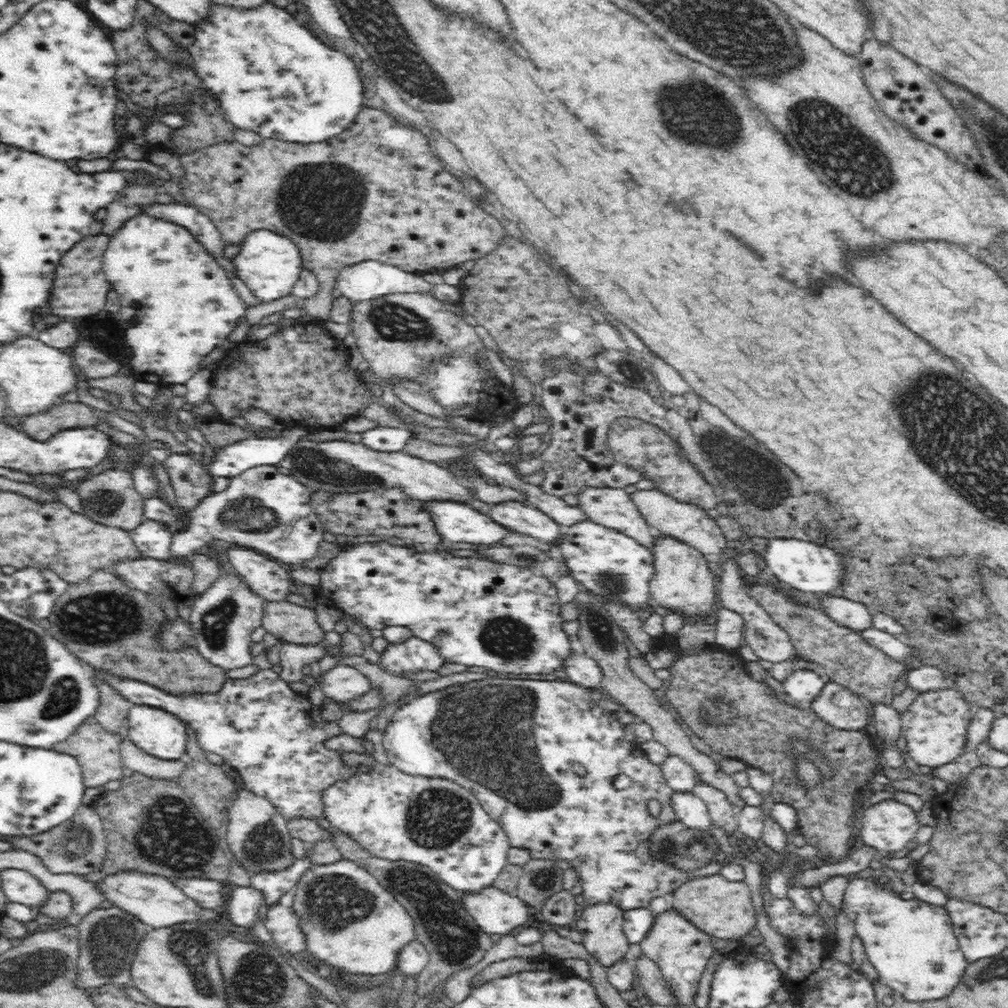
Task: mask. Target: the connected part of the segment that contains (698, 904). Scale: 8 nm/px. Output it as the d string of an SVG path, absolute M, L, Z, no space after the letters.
M722 874L688 880L682 888L678 888L670 896L670 910L674 910L684 920L688 920L700 932L706 932L708 936L716 936L720 940L740 942L740 938L748 934L752 928L756 928L758 922L758 914L750 898L748 884L730 882Z

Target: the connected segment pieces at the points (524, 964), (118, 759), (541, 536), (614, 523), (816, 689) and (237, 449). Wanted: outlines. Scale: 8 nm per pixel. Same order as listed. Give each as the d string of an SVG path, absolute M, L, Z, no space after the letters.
M546 952L540 954L538 958L512 958L512 960L496 962L490 968L484 968L474 978L474 988L480 988L490 980L516 976L520 972L550 972L550 970L554 970L552 966L554 966L554 958L550 954L546 954Z
M90 718L70 738L66 738L64 744L56 744L54 750L66 752L66 754L74 756L80 762L86 788L102 788L110 780L124 780L128 776L124 760L122 760L120 744L122 742L120 742L120 738L116 734L110 734L106 728L102 728L96 722L96 718Z
M506 502L498 504L488 514L496 524L512 530L514 534L522 534L528 538L534 538L544 544L552 544L566 536L564 526L558 526L554 520L548 518L548 514L536 510L530 504L522 502Z
M588 488L582 494L578 494L576 498L578 498L578 508L588 516L588 520L592 520L592 524L604 526L608 530L616 530L616 532L628 536L630 540L636 540L640 546L646 546L650 550L656 546L658 534L646 524L642 514L632 504L630 490L624 492L618 488Z
M796 670L792 676L786 678L784 682L784 692L794 700L798 702L800 706L806 706L820 698L822 690L824 690L826 682L812 670Z
M302 426L286 428L280 432L278 438L252 436L248 440L216 450L214 460L208 466L208 472L212 478L218 478L218 476L236 478L238 474L254 466L280 464L286 458L286 454L308 436L310 432L306 428L302 430Z

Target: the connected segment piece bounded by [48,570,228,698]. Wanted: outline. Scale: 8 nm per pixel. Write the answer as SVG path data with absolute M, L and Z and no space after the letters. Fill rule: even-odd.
M102 570L80 584L72 584L56 600L48 616L52 636L62 640L66 648L70 648L70 654L74 652L74 658L82 660L88 668L106 670L120 678L134 678L178 698L220 692L228 680L226 670L208 664L196 646L182 652L166 652L160 648L156 632L164 618L164 610L150 594L130 588L112 572ZM150 662L154 662L154 666Z

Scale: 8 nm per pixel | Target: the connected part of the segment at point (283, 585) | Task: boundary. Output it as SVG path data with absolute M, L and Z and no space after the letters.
M246 548L228 550L228 560L246 580L246 586L266 602L284 602L290 596L292 576L278 562Z

